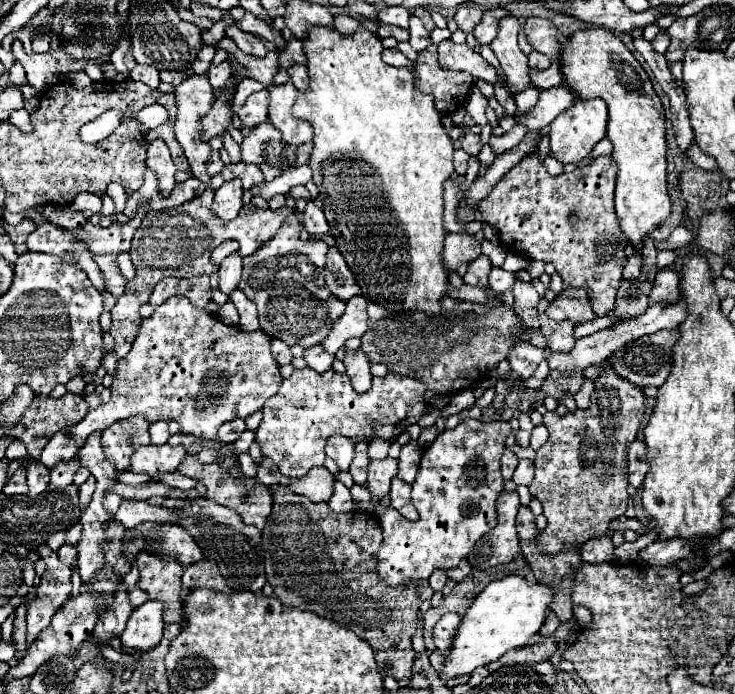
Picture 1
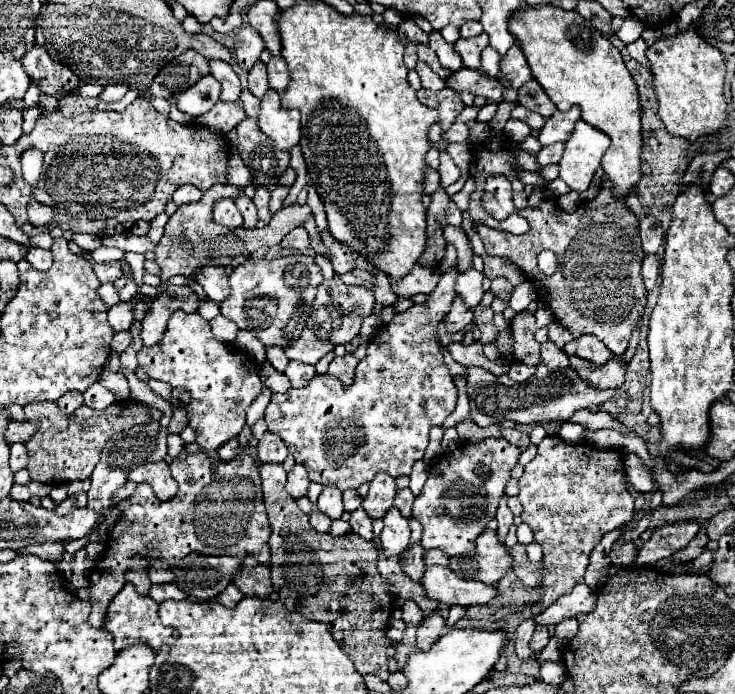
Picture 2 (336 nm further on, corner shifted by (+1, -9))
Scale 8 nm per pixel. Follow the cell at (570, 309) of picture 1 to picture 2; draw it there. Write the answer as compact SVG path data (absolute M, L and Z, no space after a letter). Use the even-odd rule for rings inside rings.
M582 335L582 337L566 343L564 351L568 355L578 355L582 359L588 359L594 365L606 363L612 357L612 353L608 351L608 347L600 339L596 339L594 335Z

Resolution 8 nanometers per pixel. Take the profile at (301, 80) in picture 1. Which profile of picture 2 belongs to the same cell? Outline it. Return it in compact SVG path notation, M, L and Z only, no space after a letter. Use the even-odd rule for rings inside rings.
M272 57L266 67L268 67L268 83L270 83L270 87L276 89L276 91L288 89L290 73L288 73L286 61L282 57Z

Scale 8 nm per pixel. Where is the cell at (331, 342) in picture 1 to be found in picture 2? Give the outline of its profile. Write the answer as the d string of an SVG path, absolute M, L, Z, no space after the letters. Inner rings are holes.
M304 329L300 339L284 351L286 351L288 359L296 359L296 361L302 361L302 363L316 365L326 353L334 351L334 343L332 341L322 341L310 329Z

